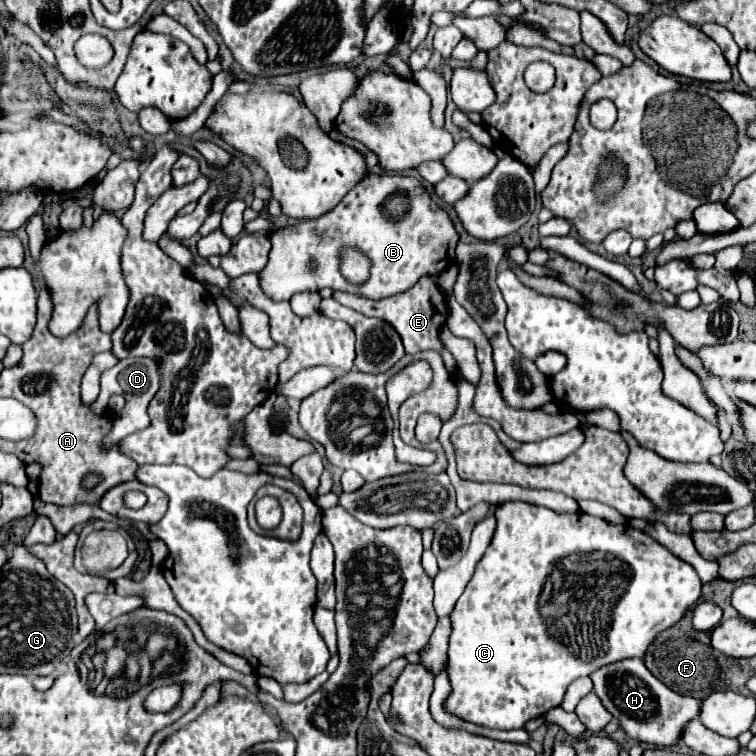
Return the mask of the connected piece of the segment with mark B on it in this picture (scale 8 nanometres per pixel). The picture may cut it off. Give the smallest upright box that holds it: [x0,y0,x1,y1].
[260,174,458,300]

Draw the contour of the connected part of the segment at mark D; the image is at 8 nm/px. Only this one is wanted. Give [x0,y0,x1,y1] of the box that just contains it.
[91,358,160,448]

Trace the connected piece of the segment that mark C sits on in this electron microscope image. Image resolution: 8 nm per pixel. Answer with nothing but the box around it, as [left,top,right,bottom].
[446,502,702,730]

